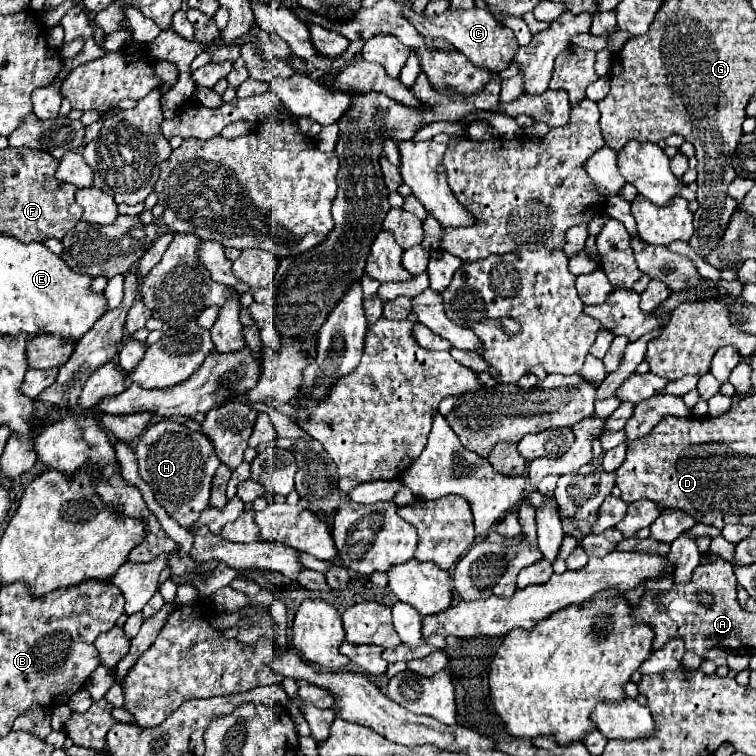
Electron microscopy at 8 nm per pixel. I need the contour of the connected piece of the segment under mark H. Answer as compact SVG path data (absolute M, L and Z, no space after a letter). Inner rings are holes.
M161 420L143 430L135 442L137 466L141 478L151 486L157 502L167 510L167 514L177 520L183 528L191 528L199 518L201 510L209 504L211 478L221 464L213 452L207 436L193 432L183 424Z

